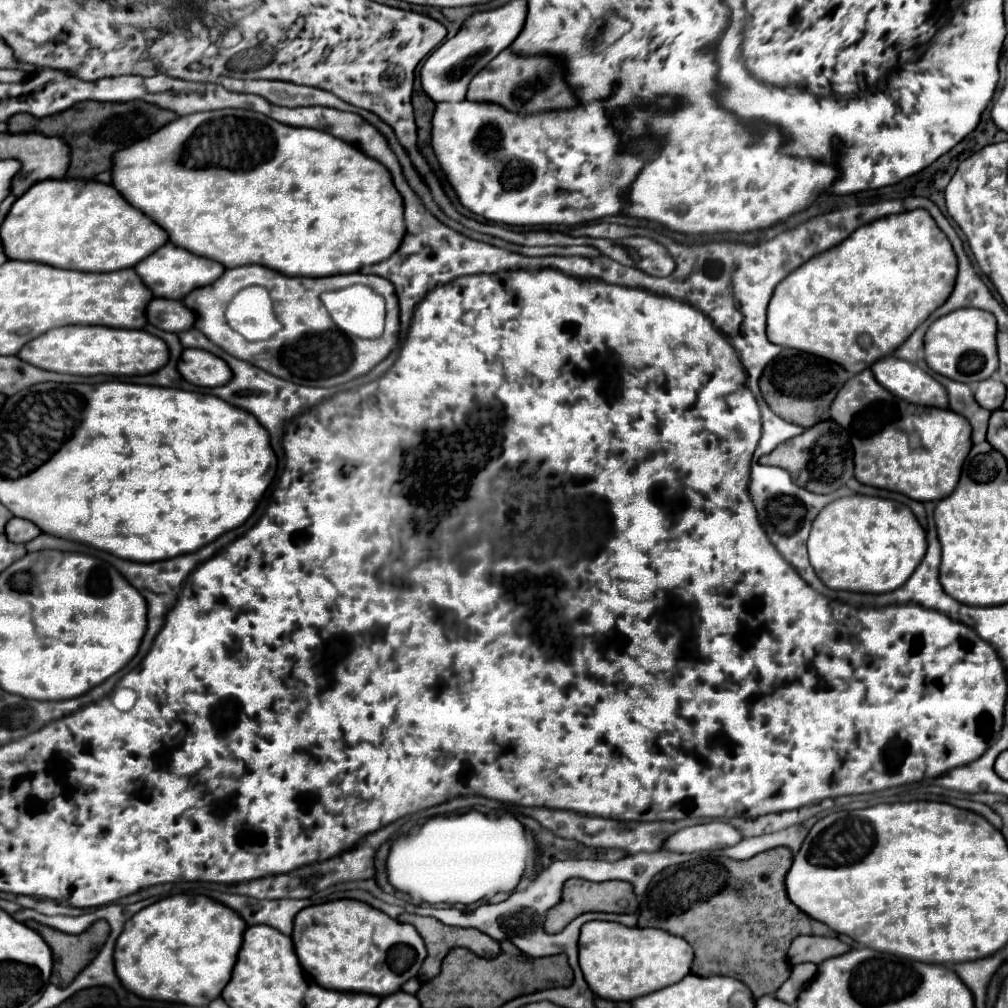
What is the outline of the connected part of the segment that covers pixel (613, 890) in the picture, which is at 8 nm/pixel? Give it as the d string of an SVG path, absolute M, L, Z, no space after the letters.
M571 878L563 884L561 900L547 912L545 932L557 934L561 932L573 918L585 912L637 912L637 898L629 882L587 882L579 878Z

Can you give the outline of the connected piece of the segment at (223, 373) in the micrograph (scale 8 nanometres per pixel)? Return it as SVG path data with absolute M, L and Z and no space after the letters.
M199 348L183 350L177 370L187 382L203 388L217 388L231 380L229 366L221 358Z

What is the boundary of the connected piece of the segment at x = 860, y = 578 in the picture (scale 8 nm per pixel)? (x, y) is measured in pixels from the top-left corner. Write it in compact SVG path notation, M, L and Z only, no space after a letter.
M845 496L827 504L813 522L809 560L831 590L885 594L901 588L927 552L925 530L909 506L877 496Z

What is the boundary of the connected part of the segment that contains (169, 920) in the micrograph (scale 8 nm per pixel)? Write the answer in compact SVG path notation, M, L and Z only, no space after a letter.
M169 896L143 908L131 920L127 920L113 952L115 974L127 992L133 992L141 998L207 1006L211 1000L221 996L225 984L229 982L243 932L245 922L241 916L207 896Z

